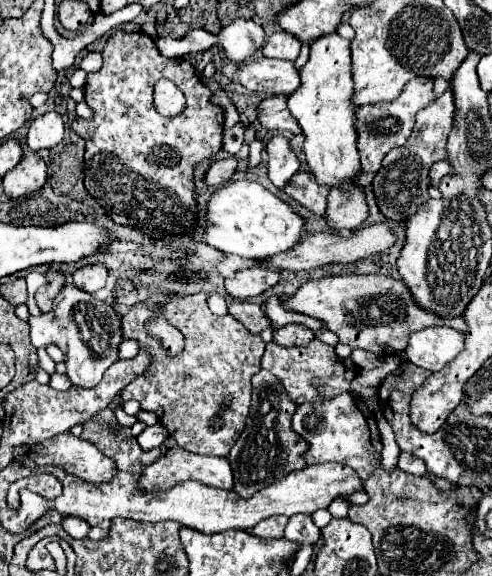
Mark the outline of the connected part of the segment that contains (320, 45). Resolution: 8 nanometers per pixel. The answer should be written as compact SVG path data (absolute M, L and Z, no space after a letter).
M323 35L311 45L311 57L301 67L301 87L289 95L287 107L305 133L305 157L309 171L315 173L321 185L337 187L349 183L361 171L357 153L357 129L353 103L353 77L351 77L351 53L349 41L333 35Z

